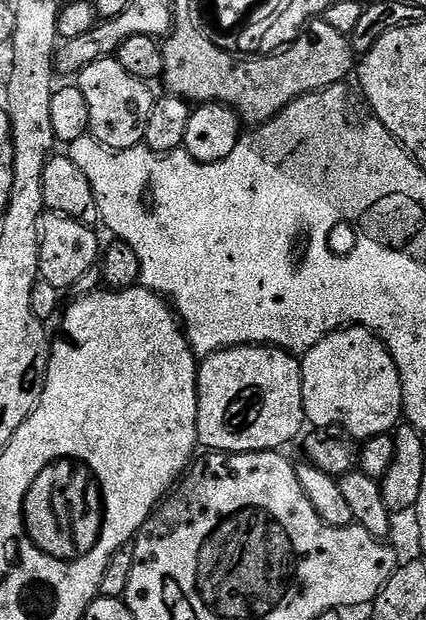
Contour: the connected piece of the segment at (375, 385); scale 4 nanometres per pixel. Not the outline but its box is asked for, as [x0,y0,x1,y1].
[300,325,404,441]

